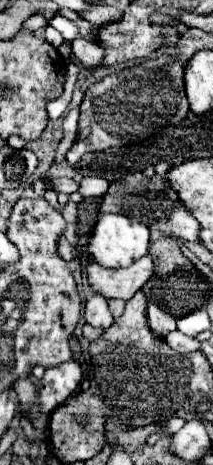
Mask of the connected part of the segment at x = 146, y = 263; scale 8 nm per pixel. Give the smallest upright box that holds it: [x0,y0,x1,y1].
[87,256,155,300]

